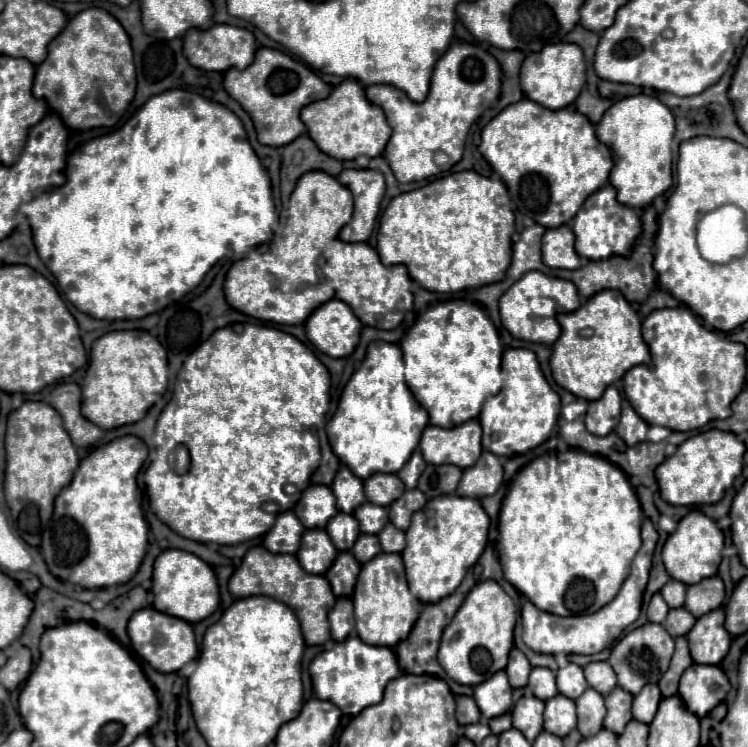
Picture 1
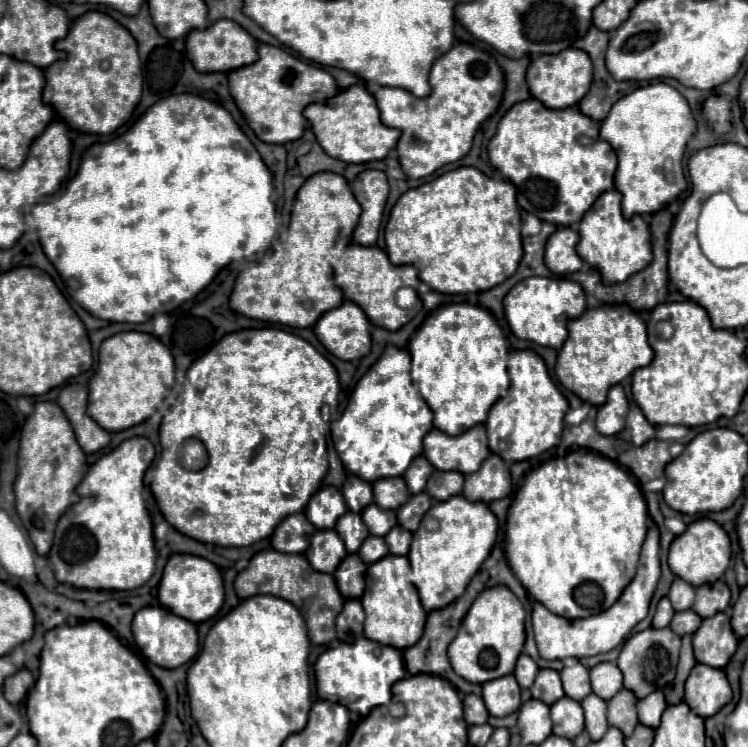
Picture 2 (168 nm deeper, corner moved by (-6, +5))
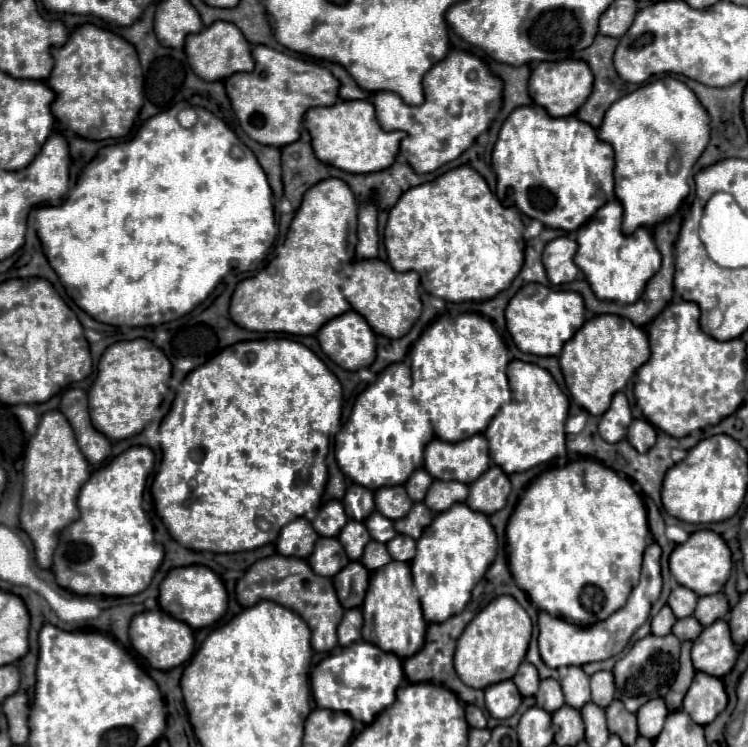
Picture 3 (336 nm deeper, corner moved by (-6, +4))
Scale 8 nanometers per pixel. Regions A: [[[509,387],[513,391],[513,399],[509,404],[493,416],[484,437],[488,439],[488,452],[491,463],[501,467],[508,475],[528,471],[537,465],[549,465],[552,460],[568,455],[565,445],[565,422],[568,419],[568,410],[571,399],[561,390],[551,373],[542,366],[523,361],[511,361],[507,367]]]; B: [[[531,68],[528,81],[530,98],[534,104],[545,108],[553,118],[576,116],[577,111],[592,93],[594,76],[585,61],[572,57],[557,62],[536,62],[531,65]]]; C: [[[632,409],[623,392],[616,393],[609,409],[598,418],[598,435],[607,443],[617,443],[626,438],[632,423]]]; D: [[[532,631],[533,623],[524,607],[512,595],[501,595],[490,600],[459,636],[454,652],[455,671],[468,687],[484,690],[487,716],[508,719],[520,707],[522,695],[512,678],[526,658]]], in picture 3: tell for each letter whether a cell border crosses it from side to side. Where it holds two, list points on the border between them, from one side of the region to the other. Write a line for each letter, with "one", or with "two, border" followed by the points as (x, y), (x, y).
A: one
B: one
C: one
D: two, border (511, 680), (501, 679), (498, 682), (490, 683), (483, 689)

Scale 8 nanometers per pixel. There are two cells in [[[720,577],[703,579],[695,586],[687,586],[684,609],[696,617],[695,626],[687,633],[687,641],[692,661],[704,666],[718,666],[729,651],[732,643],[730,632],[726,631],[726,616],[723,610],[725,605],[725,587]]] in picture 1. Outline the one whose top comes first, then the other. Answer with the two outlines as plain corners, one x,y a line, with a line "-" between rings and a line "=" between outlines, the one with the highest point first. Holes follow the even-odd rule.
720,577
703,579
695,586
687,586
684,609
687,609
694,617
706,615
708,611
723,608
725,603
725,587
=
723,608
696,618
695,626
686,636
692,661
704,666
718,666
723,662
732,643
725,624

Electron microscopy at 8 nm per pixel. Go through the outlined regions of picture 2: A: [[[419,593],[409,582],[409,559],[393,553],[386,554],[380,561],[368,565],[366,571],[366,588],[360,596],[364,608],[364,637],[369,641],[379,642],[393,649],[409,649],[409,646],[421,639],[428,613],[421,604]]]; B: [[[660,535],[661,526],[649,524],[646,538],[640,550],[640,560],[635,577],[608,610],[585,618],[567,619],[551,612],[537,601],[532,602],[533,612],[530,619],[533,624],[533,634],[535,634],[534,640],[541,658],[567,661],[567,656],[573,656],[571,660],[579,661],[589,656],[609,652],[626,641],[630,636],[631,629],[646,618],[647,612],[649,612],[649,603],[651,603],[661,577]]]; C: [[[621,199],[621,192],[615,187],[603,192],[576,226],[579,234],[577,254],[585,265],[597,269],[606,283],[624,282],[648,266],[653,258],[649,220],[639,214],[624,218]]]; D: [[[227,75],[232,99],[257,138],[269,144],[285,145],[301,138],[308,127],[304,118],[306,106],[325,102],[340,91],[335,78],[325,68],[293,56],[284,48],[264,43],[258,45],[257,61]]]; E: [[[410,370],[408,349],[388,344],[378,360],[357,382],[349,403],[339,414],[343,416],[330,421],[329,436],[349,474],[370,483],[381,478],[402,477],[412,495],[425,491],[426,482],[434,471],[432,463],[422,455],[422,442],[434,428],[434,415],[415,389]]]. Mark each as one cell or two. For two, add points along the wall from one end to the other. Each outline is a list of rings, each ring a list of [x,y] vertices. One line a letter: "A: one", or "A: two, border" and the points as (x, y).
A: one
B: one
C: one
D: one
E: two, border (421, 455), (418, 454), (409, 463), (402, 476)

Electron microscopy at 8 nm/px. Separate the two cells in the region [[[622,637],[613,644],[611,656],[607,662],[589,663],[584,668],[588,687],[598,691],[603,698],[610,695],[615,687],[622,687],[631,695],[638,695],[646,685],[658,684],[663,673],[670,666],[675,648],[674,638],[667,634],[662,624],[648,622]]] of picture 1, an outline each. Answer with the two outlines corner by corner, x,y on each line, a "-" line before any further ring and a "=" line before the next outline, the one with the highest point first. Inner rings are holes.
651,622
645,623
622,637
613,644
611,656
607,662
616,673
618,687
622,687
631,695
638,695
646,685
658,684
663,673
669,669
675,648
674,638
667,634
662,624
=
608,662
589,663
584,668
584,676
588,687
598,691
603,698
618,687
616,673

